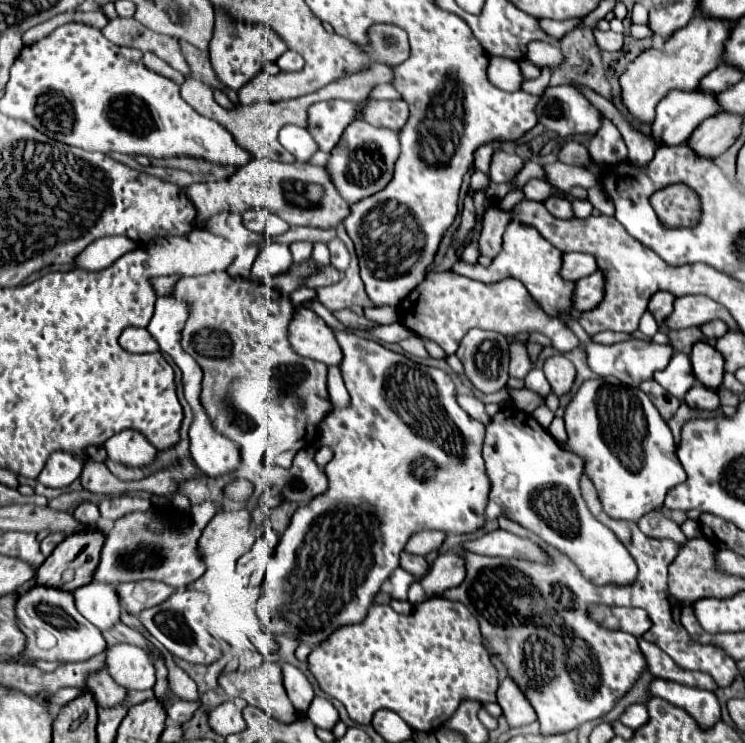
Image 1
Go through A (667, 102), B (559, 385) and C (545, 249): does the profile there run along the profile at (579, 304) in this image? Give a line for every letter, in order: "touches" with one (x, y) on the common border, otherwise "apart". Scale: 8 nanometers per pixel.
A: apart
B: apart
C: touches (571, 296)

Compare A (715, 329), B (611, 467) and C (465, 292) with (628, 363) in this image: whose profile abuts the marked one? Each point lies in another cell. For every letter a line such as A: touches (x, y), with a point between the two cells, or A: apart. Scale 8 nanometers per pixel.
A: apart
B: touches (619, 379)
C: touches (575, 334)

